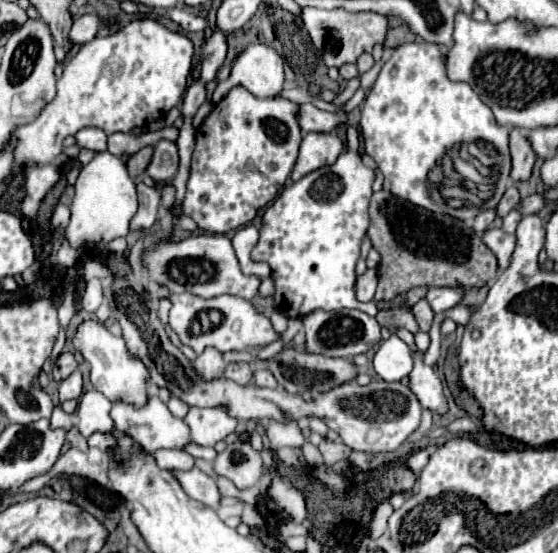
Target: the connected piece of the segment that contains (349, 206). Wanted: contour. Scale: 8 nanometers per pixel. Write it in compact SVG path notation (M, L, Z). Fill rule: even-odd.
M347 126L346 135L347 150L333 165L287 185L263 215L261 239L253 249L253 259L271 265L275 309L287 313L287 317L305 317L315 309L345 308L358 308L373 317L373 301L361 303L355 299L355 263L371 223L369 201L375 171L361 163L358 129Z

